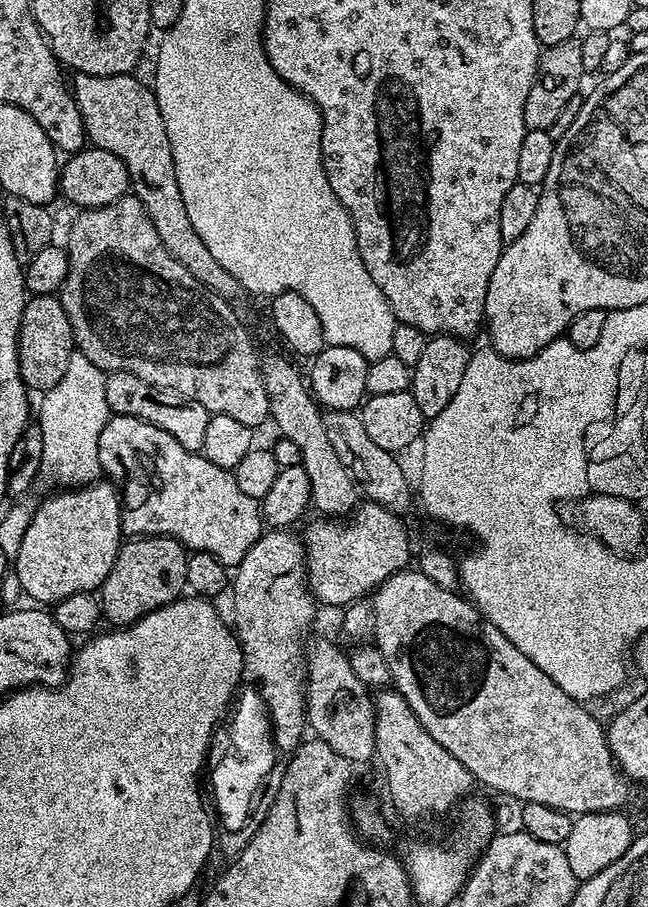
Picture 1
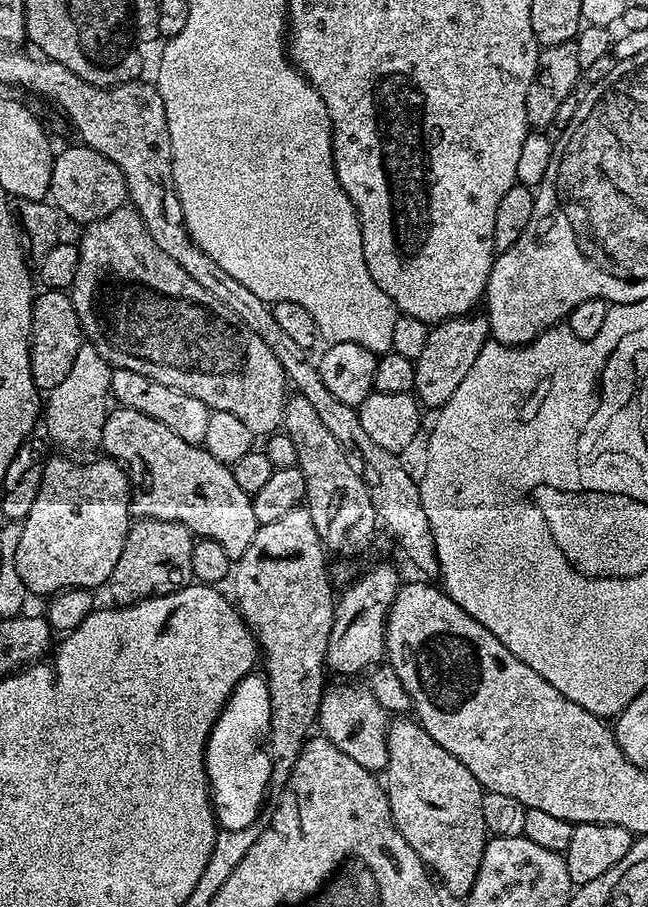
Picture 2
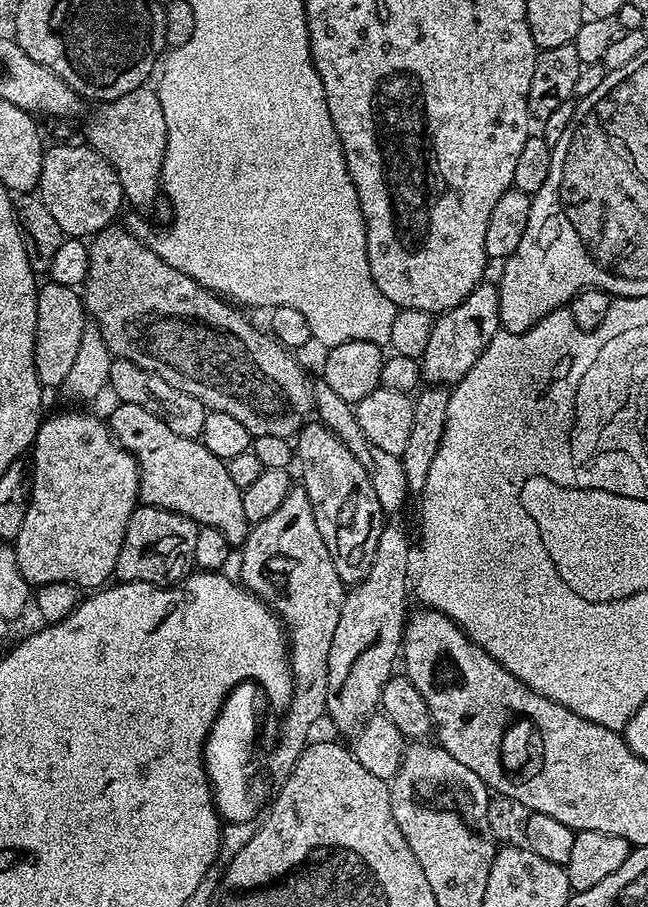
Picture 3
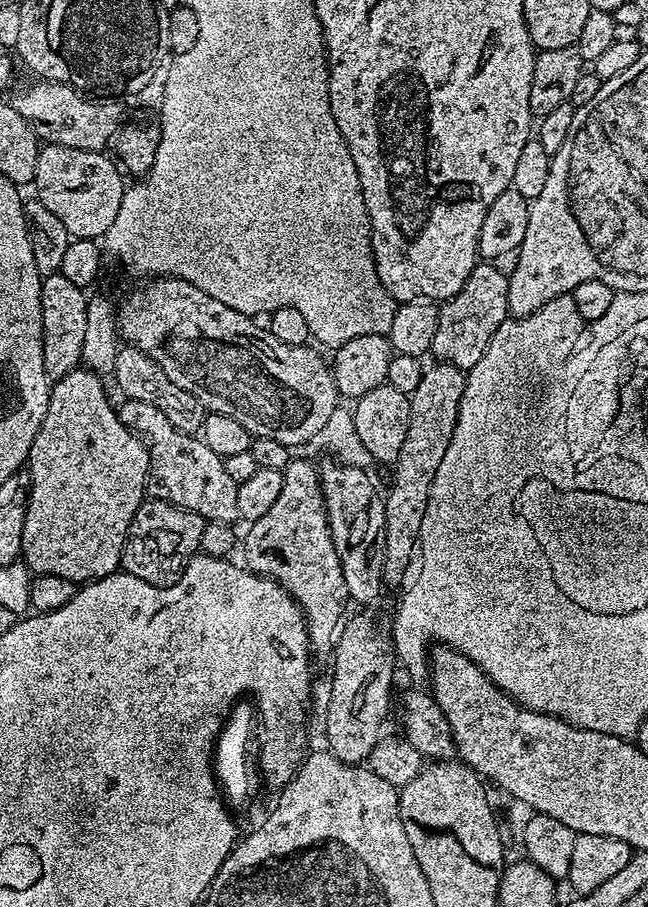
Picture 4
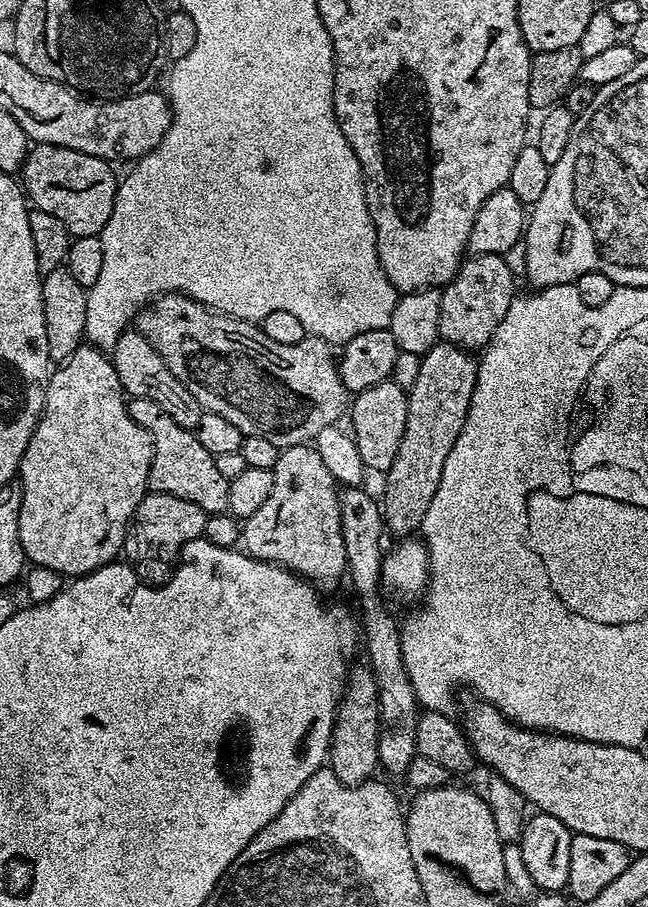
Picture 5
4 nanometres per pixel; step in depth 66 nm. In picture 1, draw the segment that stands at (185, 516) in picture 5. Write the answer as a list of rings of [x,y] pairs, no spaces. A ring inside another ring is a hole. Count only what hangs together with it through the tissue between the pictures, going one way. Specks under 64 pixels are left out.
[[[142,536],[128,538],[121,543],[120,553],[116,556],[110,574],[106,574],[106,582],[98,589],[100,611],[105,621],[109,620],[112,626],[131,626],[146,614],[159,608],[165,608],[175,600],[185,595],[188,583],[186,582],[186,562],[189,553],[184,545],[179,544],[172,536]]]

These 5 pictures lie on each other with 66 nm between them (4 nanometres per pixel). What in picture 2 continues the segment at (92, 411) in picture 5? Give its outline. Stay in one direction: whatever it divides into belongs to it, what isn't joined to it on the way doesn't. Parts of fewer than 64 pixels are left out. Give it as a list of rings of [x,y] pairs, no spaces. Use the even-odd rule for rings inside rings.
[[[56,455],[60,456],[54,457],[53,460],[49,459],[45,463],[44,477],[42,478],[42,486],[38,490],[38,498],[34,498],[34,506],[30,506],[30,514],[26,514],[26,518],[19,525],[22,530],[22,538],[18,538],[16,573],[18,574],[18,578],[22,578],[26,590],[33,597],[44,596],[43,598],[51,598],[58,592],[65,592],[67,588],[96,590],[99,584],[107,585],[114,574],[114,566],[118,566],[118,558],[122,558],[122,550],[124,549],[124,543],[128,537],[130,527],[130,485],[128,474],[115,460],[99,458],[100,460],[92,460],[89,464],[75,464],[72,461],[75,459],[69,458],[67,455]]]

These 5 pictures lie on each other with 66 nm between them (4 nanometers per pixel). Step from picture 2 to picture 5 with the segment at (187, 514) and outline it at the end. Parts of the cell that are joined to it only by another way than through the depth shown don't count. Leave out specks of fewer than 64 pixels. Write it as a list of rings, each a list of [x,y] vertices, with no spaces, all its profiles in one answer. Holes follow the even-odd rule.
[[[131,397],[127,401],[128,413],[138,426],[146,430],[152,439],[152,465],[148,471],[148,486],[151,491],[162,494],[174,494],[174,498],[186,498],[186,502],[194,502],[203,512],[228,511],[228,482],[218,471],[216,458],[198,442],[195,431],[178,426],[158,402],[150,402],[150,398]]]

